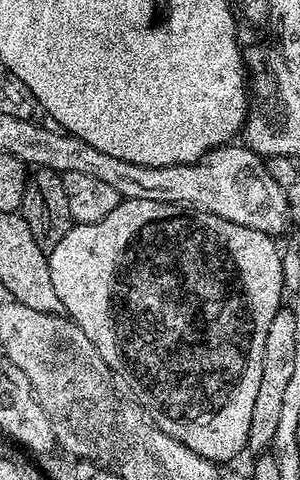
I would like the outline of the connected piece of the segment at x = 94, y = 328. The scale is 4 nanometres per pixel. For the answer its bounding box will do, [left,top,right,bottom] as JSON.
[48,199,283,462]

